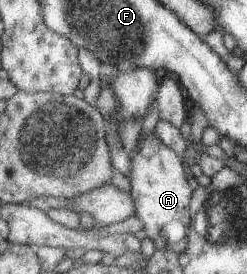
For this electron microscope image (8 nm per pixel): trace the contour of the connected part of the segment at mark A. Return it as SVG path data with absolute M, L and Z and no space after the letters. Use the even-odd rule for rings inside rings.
M153 130L145 137L140 133L137 147L129 155L130 191L137 205L137 216L142 220L148 238L158 249L168 249L178 254L184 252L189 246L190 238L194 237L191 213L193 190L188 182L188 168L182 162L181 154L168 148Z

